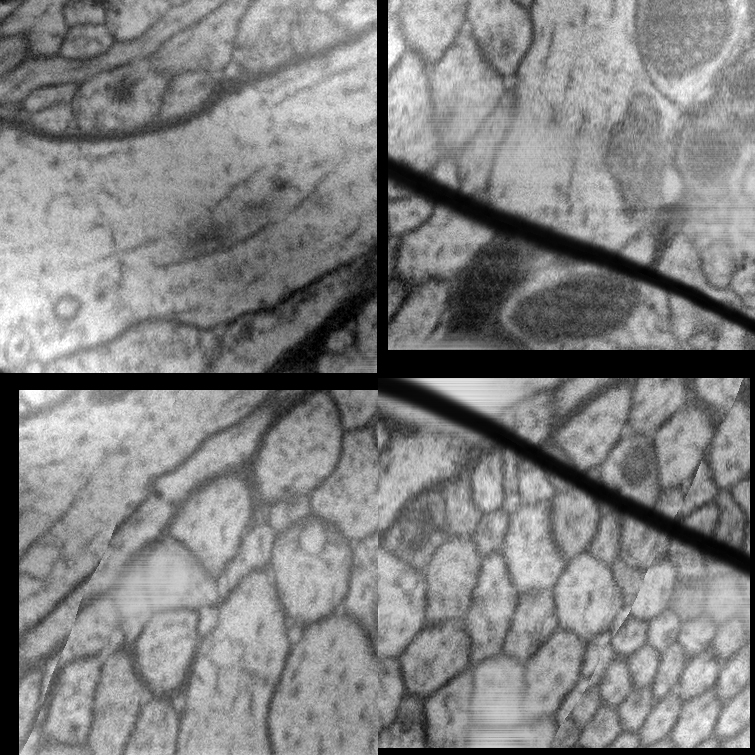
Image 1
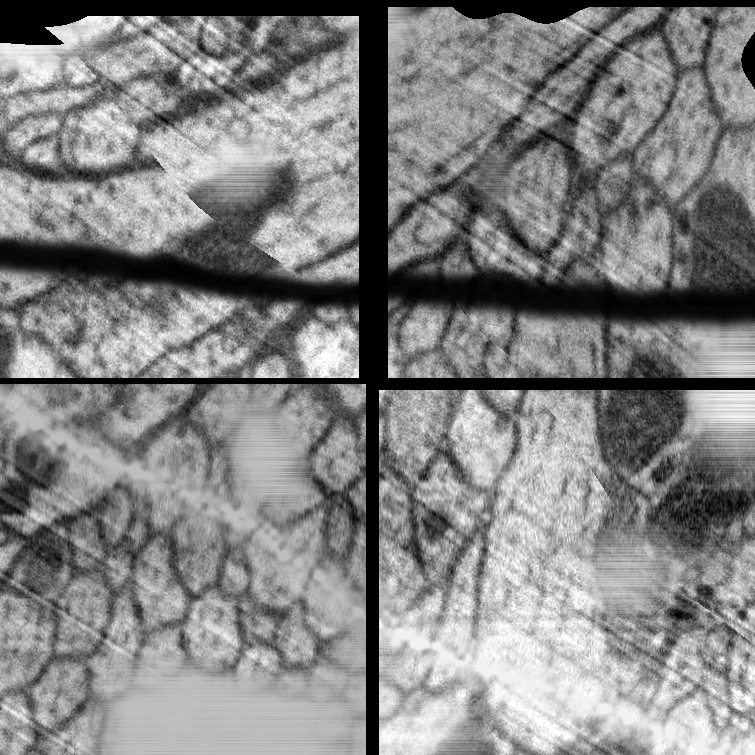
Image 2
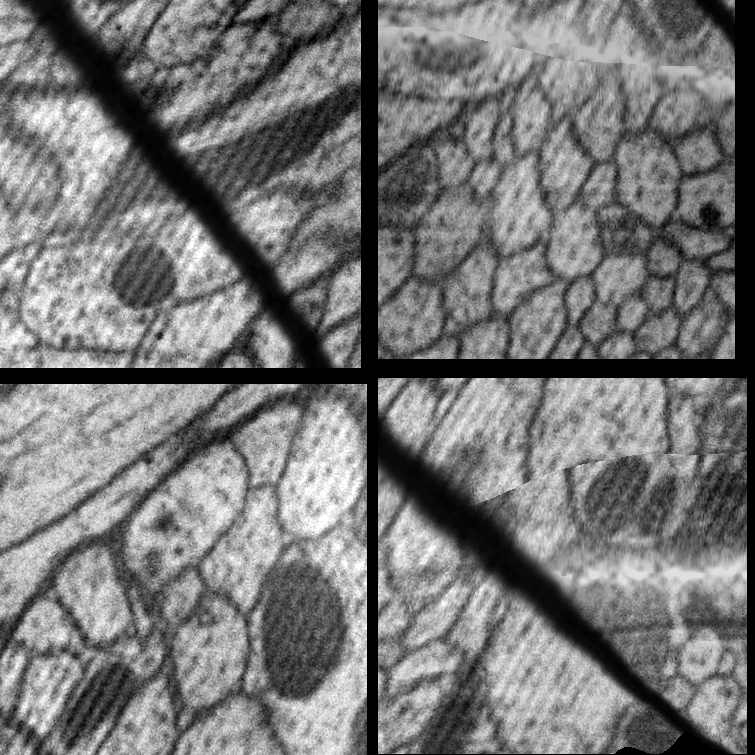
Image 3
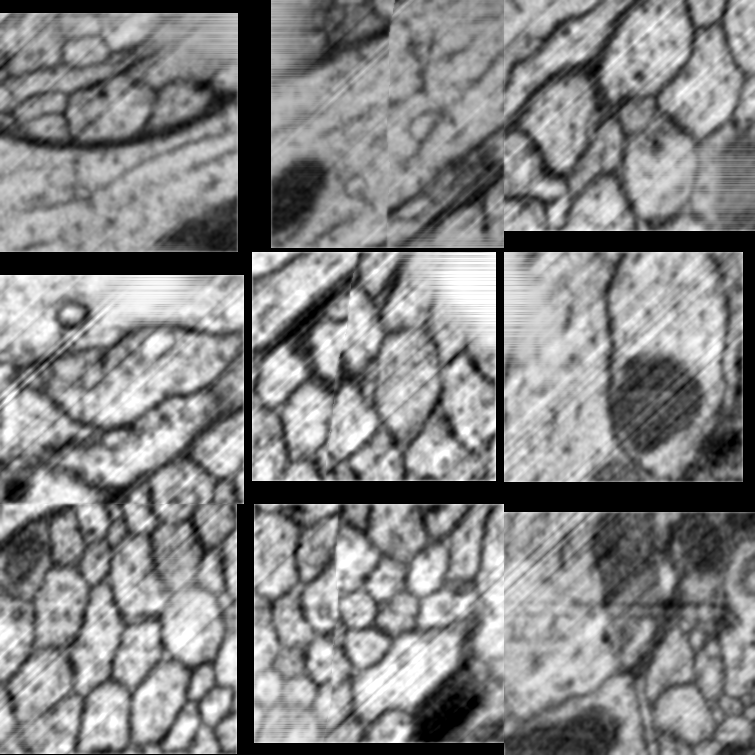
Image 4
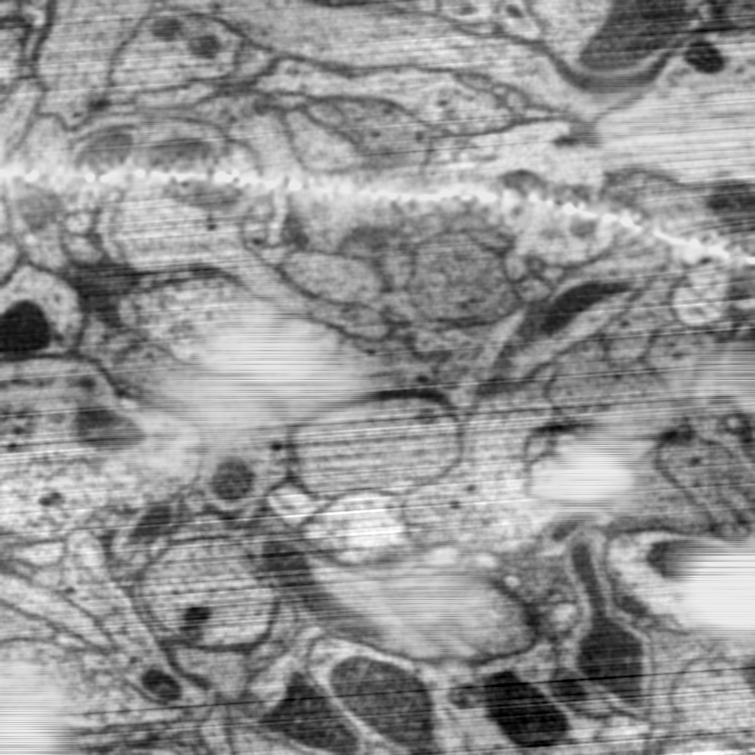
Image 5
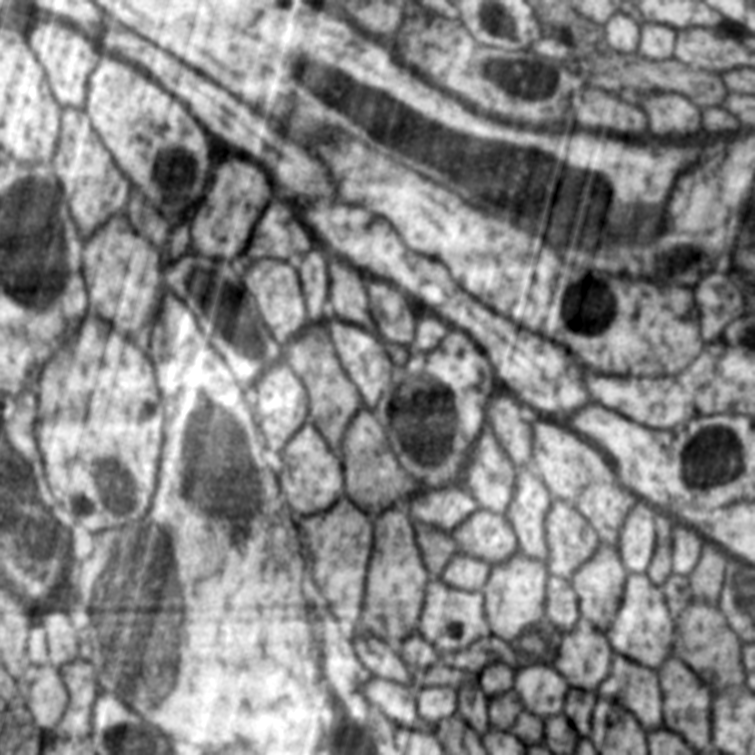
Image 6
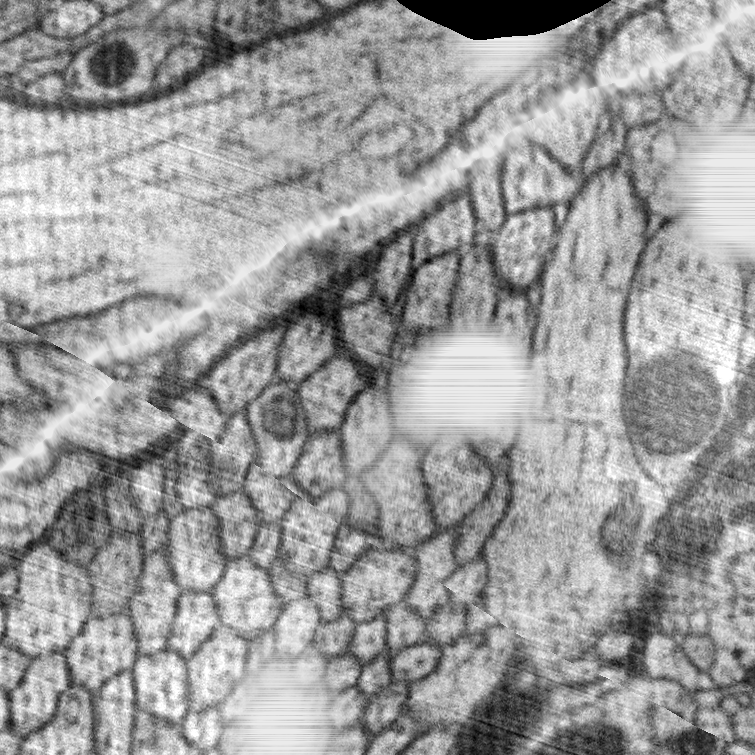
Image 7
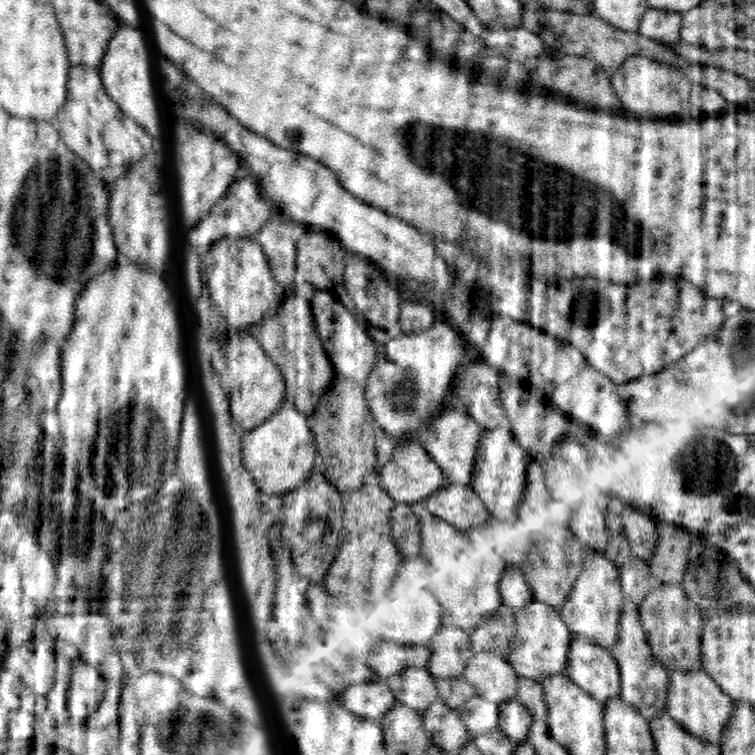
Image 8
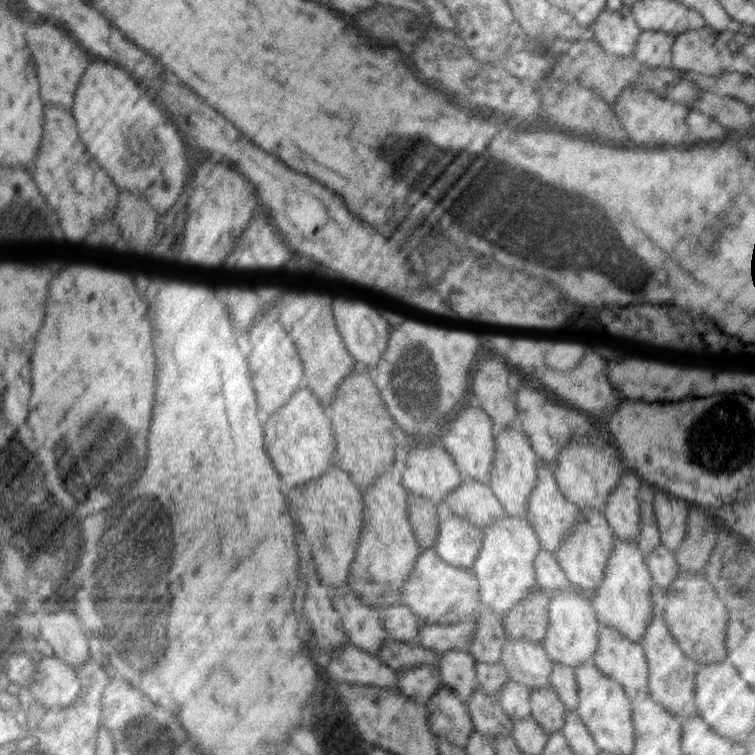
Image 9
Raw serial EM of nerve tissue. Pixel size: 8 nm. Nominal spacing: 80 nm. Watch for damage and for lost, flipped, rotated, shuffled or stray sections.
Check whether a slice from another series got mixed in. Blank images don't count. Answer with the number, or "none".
5

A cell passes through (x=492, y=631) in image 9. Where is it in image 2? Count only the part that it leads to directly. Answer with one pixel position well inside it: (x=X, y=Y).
(x=299, y=647)

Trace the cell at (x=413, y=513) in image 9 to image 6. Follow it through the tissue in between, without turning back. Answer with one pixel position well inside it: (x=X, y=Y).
(x=435, y=548)

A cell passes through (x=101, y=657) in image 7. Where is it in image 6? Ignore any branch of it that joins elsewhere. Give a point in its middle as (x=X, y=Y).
(x=741, y=726)

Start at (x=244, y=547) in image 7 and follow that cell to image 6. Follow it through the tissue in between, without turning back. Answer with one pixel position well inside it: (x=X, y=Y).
(x=598, y=584)

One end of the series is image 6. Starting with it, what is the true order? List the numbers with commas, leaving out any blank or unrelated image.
6, 3, 9, 8, 2, 4, 1, 7

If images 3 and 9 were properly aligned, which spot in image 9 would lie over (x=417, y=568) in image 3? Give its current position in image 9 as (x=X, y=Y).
(x=394, y=587)

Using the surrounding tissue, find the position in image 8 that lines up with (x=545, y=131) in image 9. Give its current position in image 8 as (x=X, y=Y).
(x=551, y=107)

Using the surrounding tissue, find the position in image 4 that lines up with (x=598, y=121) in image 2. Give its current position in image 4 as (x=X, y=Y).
(x=613, y=73)

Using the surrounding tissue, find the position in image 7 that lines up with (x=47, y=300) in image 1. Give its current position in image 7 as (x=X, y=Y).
(x=37, y=268)

